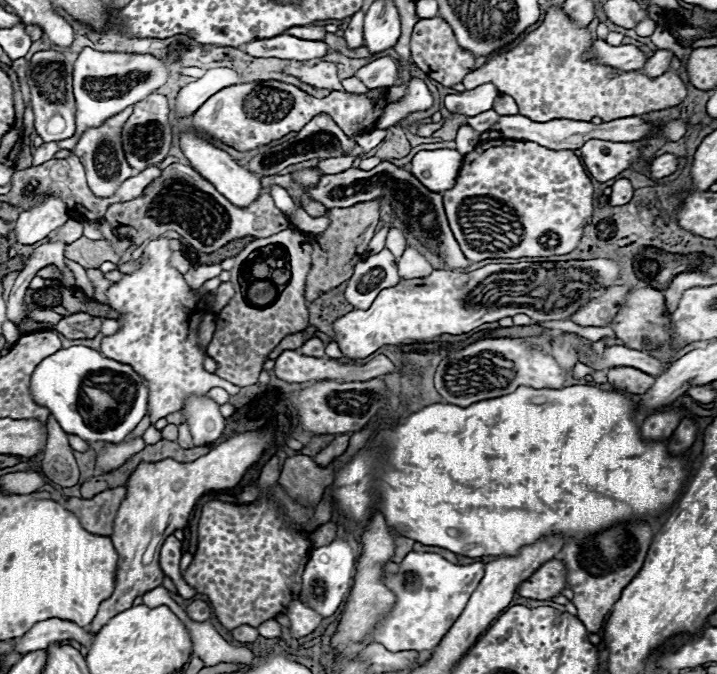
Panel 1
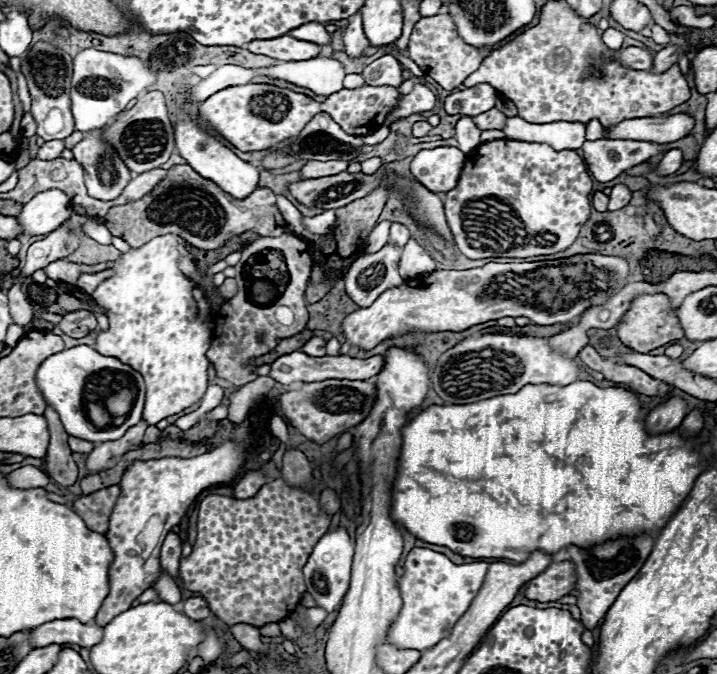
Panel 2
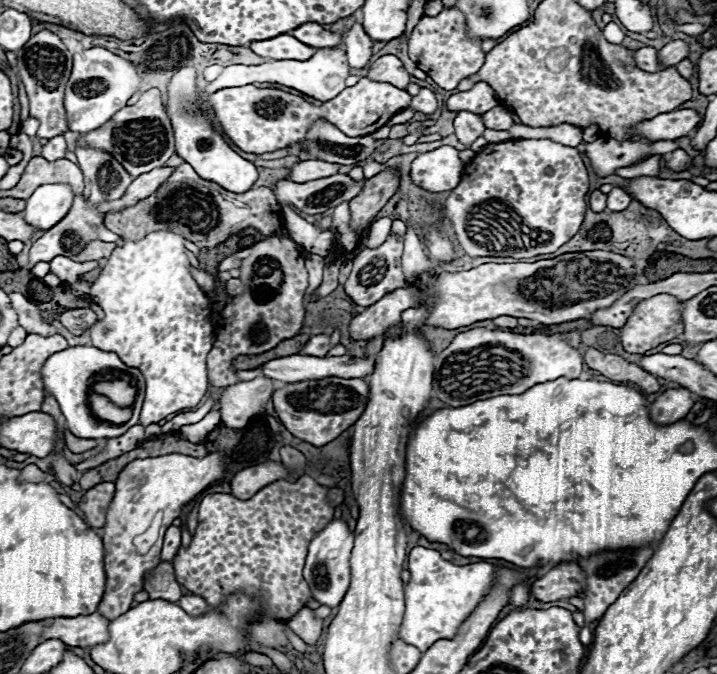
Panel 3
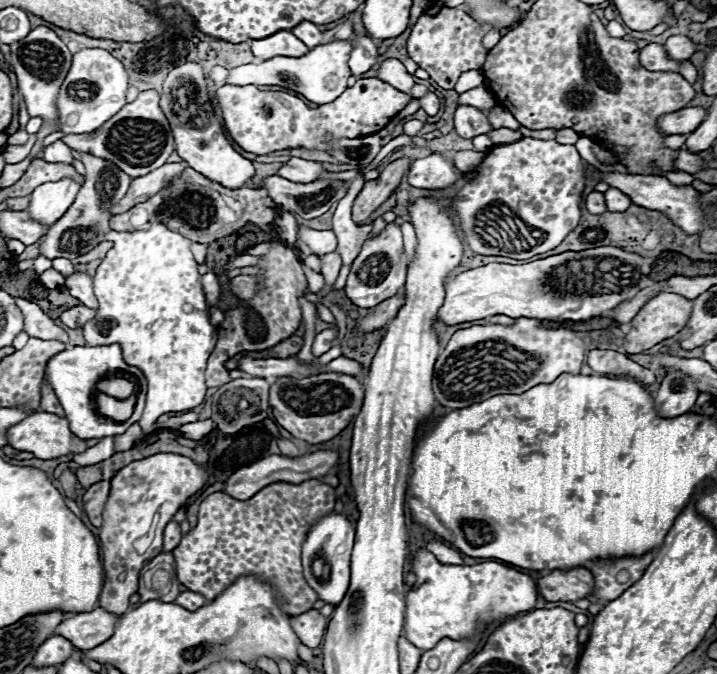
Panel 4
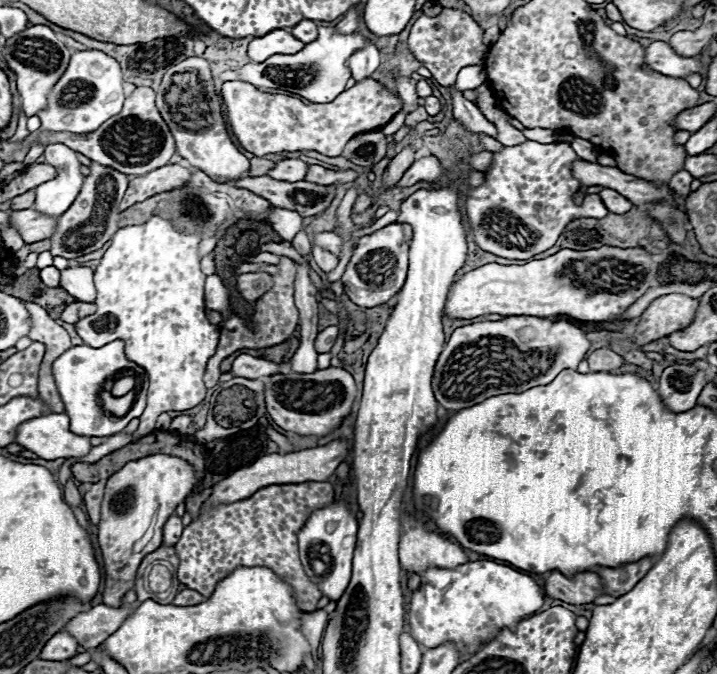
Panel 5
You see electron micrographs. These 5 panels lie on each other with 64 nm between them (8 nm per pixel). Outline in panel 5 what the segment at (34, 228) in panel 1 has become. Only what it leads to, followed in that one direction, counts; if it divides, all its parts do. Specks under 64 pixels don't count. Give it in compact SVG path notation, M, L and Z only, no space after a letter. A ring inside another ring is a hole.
M64 144L46 146L44 158L46 164L56 168L56 178L36 188L34 208L38 208L38 212L46 212L46 216L62 216L82 188L82 162L78 160L78 152L66 148Z

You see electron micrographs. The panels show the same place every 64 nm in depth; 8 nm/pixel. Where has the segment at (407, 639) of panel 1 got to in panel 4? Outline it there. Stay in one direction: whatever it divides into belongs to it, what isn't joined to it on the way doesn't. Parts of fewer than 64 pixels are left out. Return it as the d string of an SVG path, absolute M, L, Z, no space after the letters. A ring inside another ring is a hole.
M418 552L412 560L412 568L418 576L418 586L414 584L406 594L404 636L422 650L434 648L442 638L472 638L480 622L486 626L508 622L522 612L534 610L538 602L534 580L498 562L448 566L440 564L430 552Z

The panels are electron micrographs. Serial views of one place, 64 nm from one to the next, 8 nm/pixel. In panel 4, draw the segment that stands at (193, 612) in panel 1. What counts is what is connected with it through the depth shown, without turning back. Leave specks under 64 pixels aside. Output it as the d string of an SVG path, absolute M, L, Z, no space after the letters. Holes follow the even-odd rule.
M182 592L178 598L176 598L176 604L182 604L182 608L200 608L202 604L206 602L206 598L202 594L196 594L196 592Z

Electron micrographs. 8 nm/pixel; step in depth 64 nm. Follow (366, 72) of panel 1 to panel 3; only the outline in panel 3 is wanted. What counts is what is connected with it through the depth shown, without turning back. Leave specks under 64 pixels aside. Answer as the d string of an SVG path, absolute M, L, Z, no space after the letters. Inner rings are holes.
M382 56L370 66L368 78L370 80L386 80L388 84L394 84L396 88L406 88L410 84L412 76L404 70L402 62L396 56Z

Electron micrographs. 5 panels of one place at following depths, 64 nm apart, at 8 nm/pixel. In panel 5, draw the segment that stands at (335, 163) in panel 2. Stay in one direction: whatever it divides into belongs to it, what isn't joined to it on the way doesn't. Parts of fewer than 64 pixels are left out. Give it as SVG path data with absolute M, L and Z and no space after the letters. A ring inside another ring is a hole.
M286 158L276 162L274 168L270 168L268 176L282 182L298 182L298 180L304 180L306 170L308 170L308 164L302 162L300 158Z

